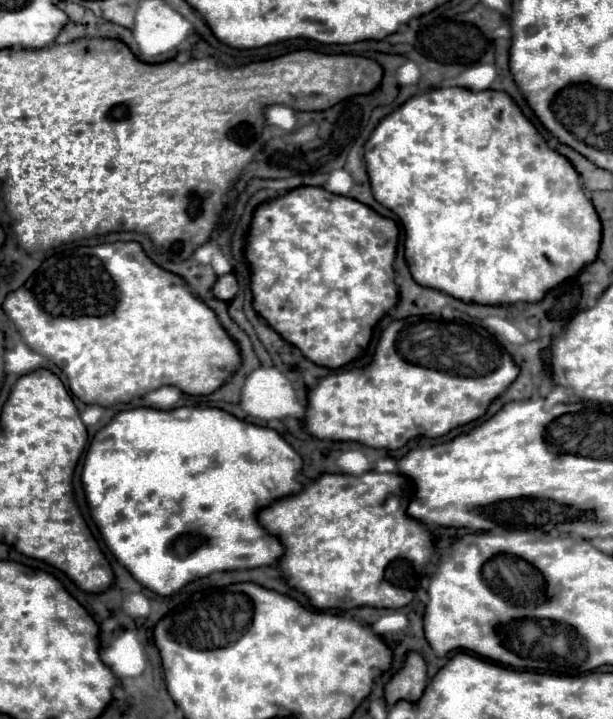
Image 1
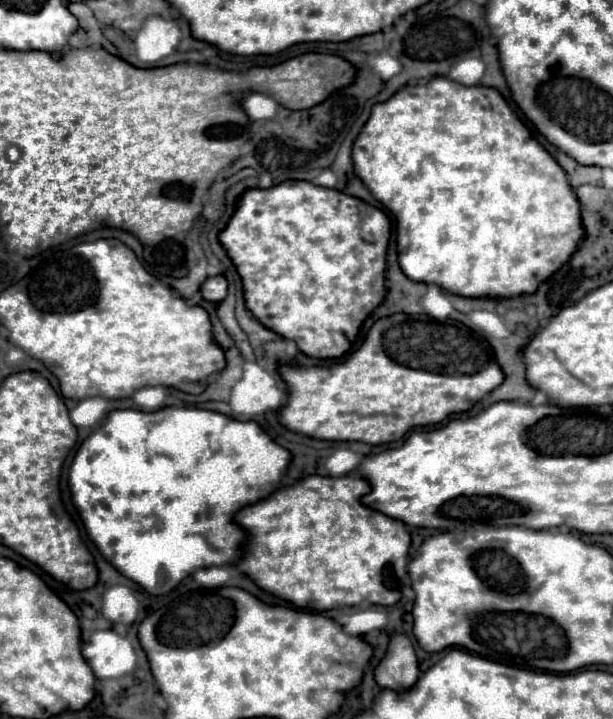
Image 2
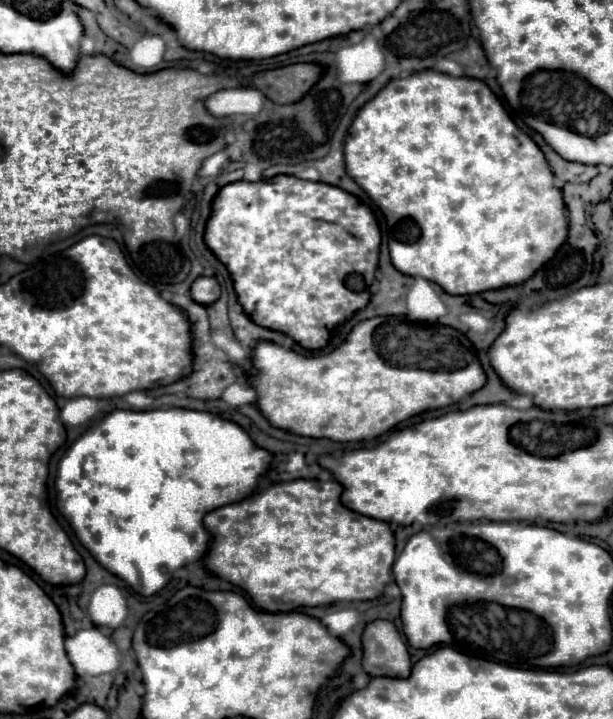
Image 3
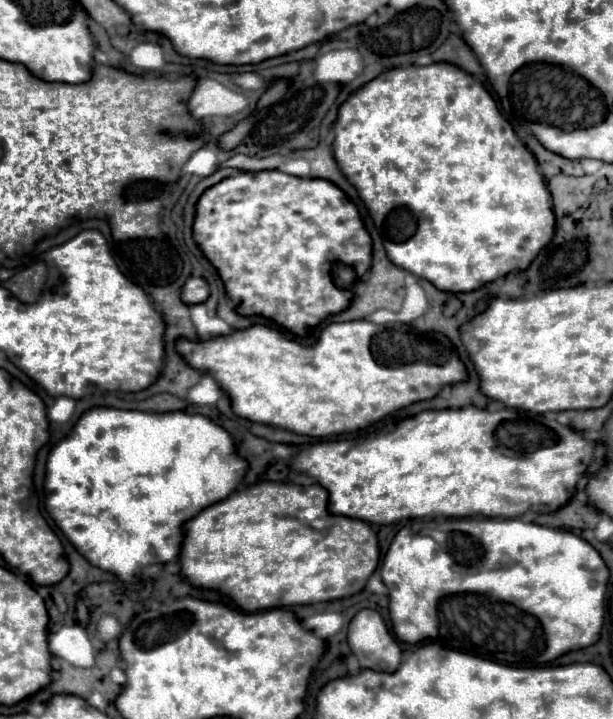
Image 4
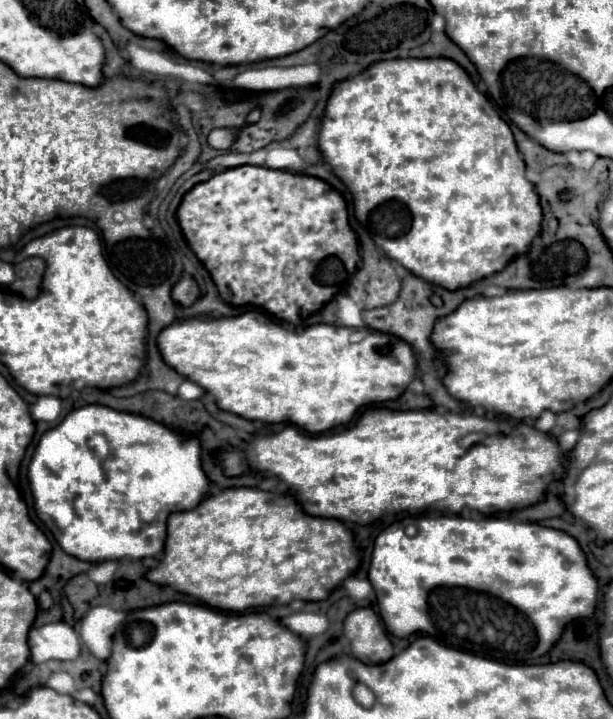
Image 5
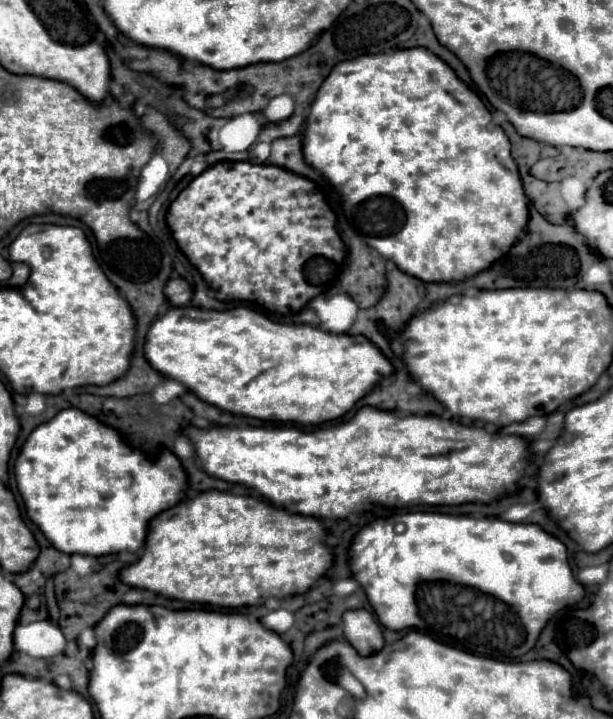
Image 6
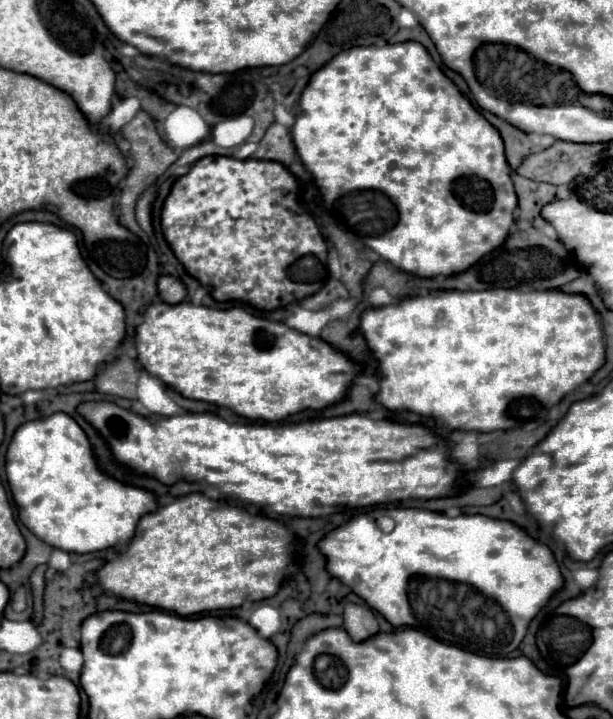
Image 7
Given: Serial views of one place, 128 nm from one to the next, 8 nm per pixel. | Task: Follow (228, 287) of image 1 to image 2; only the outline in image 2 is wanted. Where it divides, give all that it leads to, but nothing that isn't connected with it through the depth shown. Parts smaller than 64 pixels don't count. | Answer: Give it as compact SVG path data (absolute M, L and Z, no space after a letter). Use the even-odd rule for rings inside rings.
M224 276L206 278L204 284L200 286L200 294L208 302L222 302L226 298L226 292L228 292L228 282Z

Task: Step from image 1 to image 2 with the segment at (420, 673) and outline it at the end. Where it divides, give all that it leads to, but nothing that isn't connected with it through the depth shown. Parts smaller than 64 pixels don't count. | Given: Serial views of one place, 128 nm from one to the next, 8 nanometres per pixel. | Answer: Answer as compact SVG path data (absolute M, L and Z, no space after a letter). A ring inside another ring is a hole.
M392 634L388 650L374 668L374 678L380 688L408 690L420 676L418 660L410 640L404 634Z

